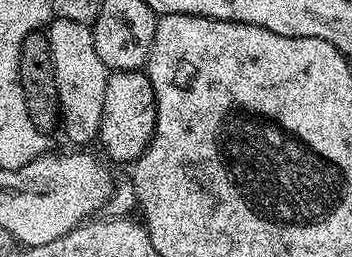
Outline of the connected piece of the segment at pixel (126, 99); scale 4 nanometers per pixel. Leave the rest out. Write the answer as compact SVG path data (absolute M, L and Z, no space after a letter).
M116 71L109 76L106 87L106 99L102 107L102 119L100 120L99 144L104 144L104 149L116 161L128 161L134 163L144 154L146 147L156 134L156 100L154 99L154 87L150 83L147 72L144 71Z

